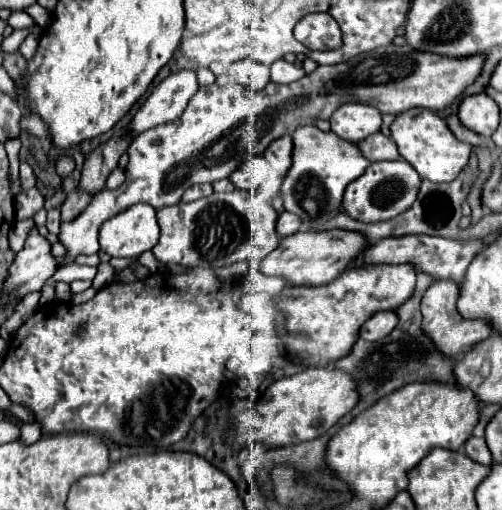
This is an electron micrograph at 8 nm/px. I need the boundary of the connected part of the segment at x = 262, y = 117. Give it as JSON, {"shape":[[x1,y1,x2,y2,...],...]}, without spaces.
{"shape":[[404,44,362,52,348,62,334,66,318,66,312,74,306,74,302,80,292,84,268,82,260,92,252,92,238,82,226,86,200,86,180,118,136,136,128,148,130,160,124,184,116,190,102,190,92,198,88,208,78,214,78,218,60,226,58,238,66,248,66,256,60,260,58,268,74,264,76,256,96,254,100,250,96,248,98,228,114,214,138,202,146,202,156,210,164,204,176,204,186,188,214,182,234,172,252,154,254,142,260,142,260,152,264,152,272,140,284,134,294,134,300,126,316,124,320,118,328,120,344,102,372,104,382,114,400,114,410,108,428,108,434,112,446,110,478,80,484,60,486,54,450,58,420,52,410,44]]}

